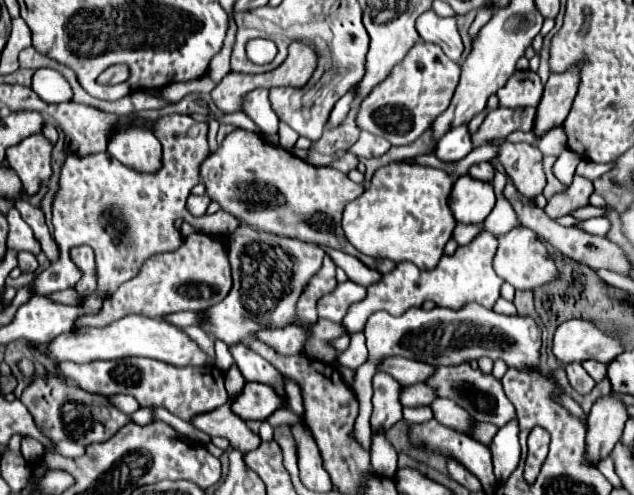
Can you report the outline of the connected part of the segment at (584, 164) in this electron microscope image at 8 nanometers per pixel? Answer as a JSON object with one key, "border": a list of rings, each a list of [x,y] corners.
{"border":[[[581,160],[581,164],[577,166],[577,174],[595,180],[595,178],[599,178],[601,174],[609,172],[611,166],[613,166],[613,164],[595,164],[595,162],[589,162],[589,160]]]}

